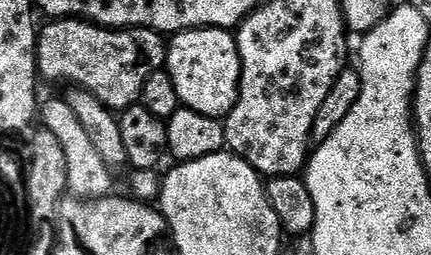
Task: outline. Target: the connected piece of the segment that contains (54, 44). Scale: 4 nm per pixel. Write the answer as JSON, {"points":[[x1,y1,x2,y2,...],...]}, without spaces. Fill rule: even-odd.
{"points":[[54,19,46,24,50,25,43,24,38,34,39,78,67,81,67,86,91,93,111,111,135,104,149,77,165,66,168,45,153,29,103,29,85,19]]}

